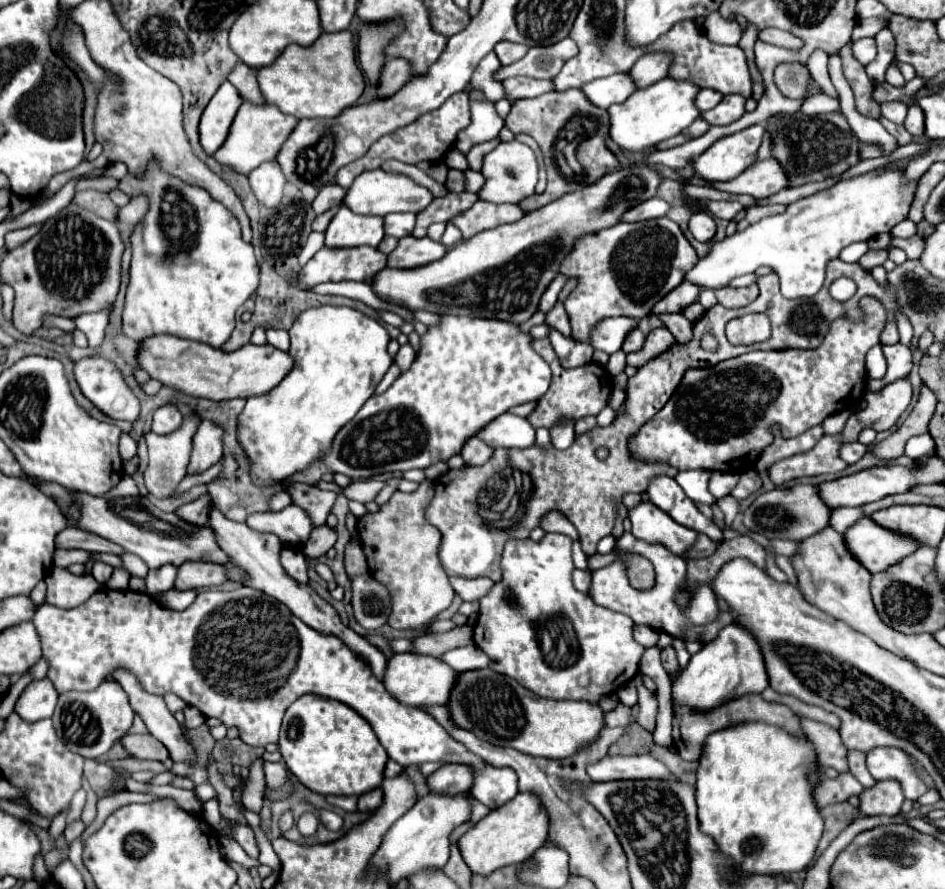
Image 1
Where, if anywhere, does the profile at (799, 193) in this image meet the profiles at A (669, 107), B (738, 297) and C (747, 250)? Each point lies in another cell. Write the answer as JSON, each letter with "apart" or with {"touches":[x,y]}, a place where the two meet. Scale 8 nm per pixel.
{"A":"apart","B":"apart","C":{"touches":[798,199]}}

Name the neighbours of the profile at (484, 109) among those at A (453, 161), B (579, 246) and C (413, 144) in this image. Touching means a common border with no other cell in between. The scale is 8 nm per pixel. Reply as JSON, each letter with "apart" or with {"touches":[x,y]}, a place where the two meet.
{"A":{"touches":[460,150]},"B":"apart","C":{"touches":[467,126]}}

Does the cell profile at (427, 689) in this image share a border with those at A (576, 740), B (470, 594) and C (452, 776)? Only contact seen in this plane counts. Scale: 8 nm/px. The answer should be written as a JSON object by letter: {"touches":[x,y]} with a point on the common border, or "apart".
{"A":{"touches":[453,688]},"B":"apart","C":"apart"}

